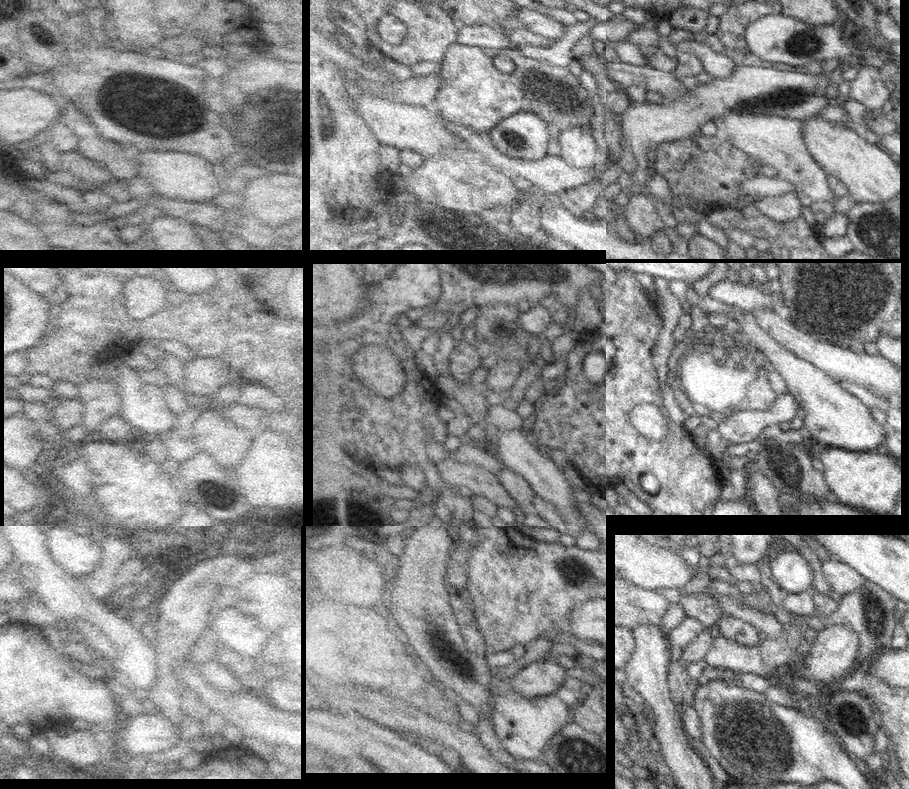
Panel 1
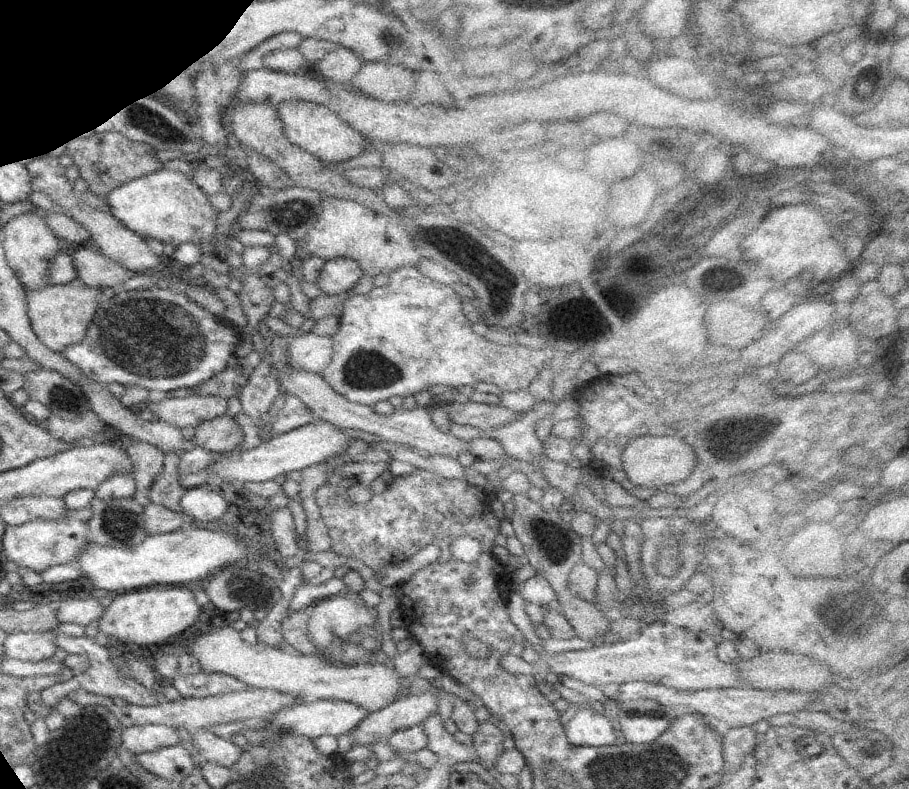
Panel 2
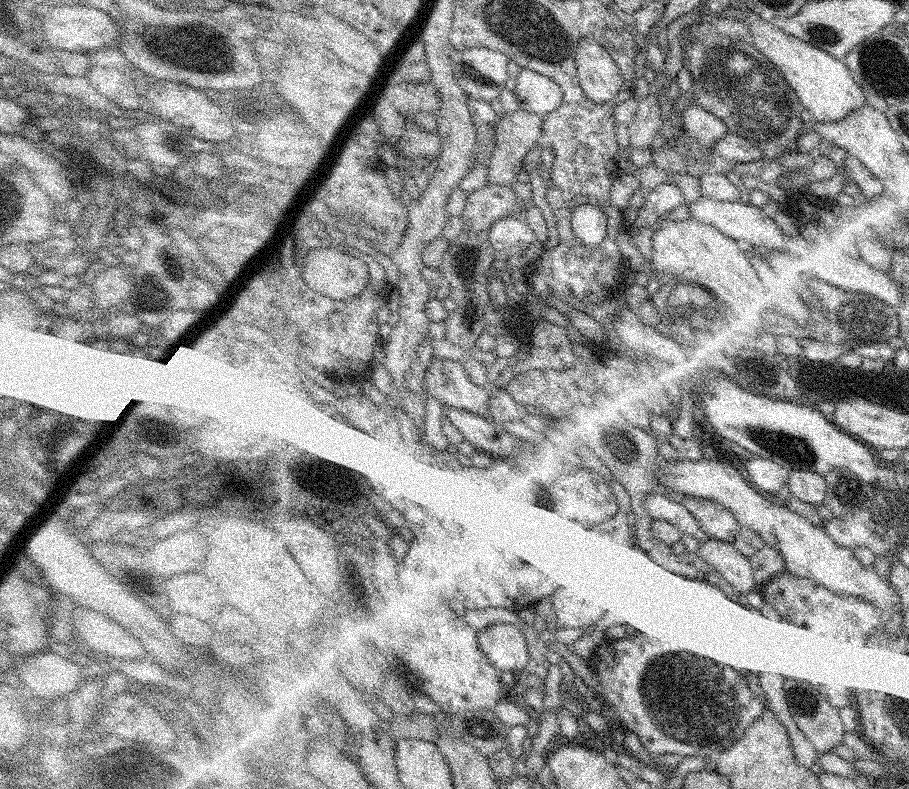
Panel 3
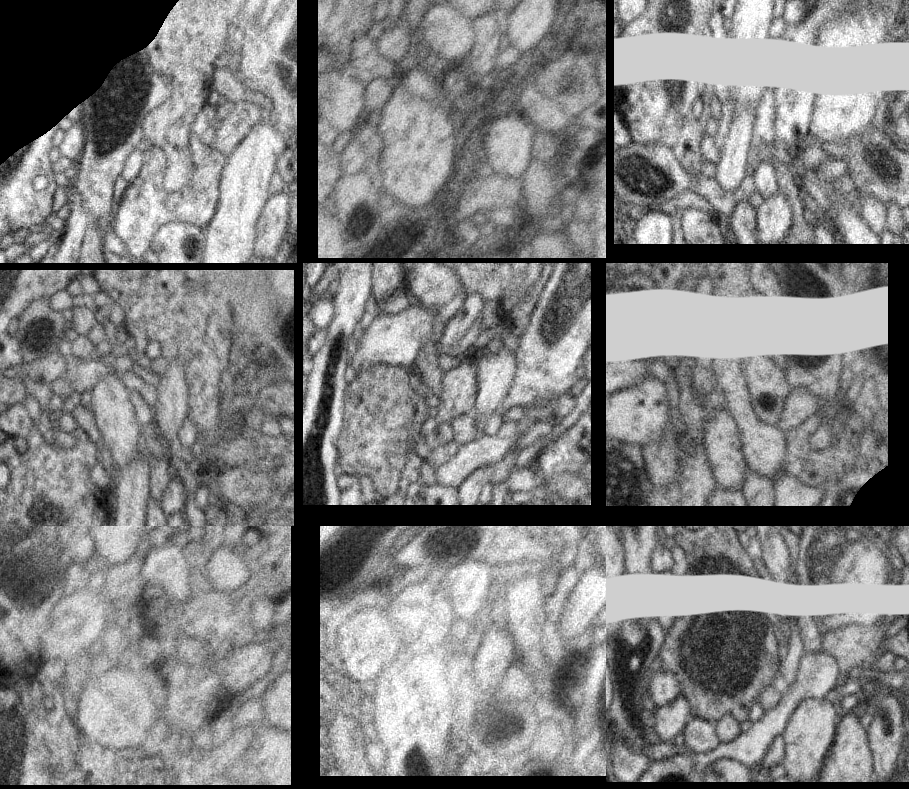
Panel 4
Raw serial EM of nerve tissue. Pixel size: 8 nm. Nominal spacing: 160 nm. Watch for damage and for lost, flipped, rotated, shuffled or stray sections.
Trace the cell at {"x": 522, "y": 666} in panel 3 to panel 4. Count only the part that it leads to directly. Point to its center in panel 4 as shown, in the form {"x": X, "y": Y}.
{"x": 611, "y": 373}

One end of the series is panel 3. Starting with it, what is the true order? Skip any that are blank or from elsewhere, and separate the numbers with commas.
3, 2, 1, 4

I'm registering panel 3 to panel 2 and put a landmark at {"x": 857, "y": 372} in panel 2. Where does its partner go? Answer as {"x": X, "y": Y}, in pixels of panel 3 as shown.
{"x": 152, "y": 253}

